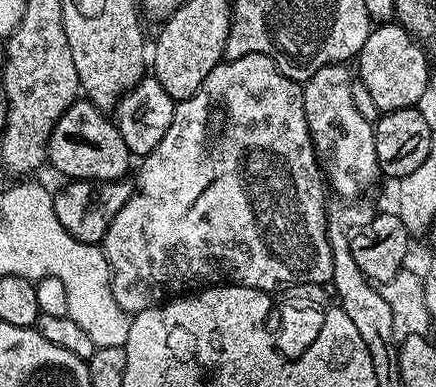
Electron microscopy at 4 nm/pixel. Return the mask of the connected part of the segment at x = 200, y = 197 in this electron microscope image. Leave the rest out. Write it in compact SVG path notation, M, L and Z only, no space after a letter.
M249 53L240 59L226 59L217 65L203 81L203 85L190 98L177 102L164 139L150 154L141 158L138 169L138 190L131 192L129 199L120 207L116 219L108 227L100 248L110 264L110 286L118 306L131 315L150 309L163 300L162 293L173 294L174 281L202 281L198 283L229 283L252 287L255 291L289 287L295 282L303 285L325 286L333 275L333 253L327 237L327 217L322 201L320 163L310 142L306 112L302 102L302 85L288 79L275 61L259 53Z

